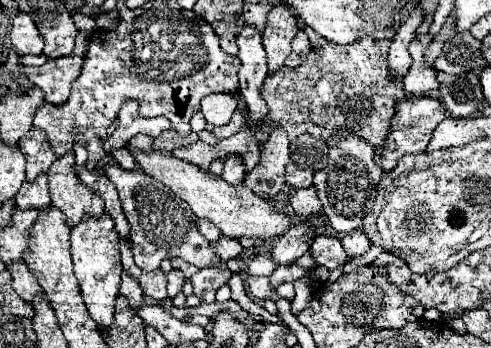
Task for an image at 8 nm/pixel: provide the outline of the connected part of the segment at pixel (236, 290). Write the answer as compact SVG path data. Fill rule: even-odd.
M233 274L233 276L231 276L229 288L231 288L231 298L233 298L235 302L239 302L241 308L245 308L245 311L248 313L258 316L268 323L275 323L275 320L279 320L278 315L273 315L267 312L265 308L257 306L257 304L247 296L247 292L245 292L245 282L243 282L241 274Z

